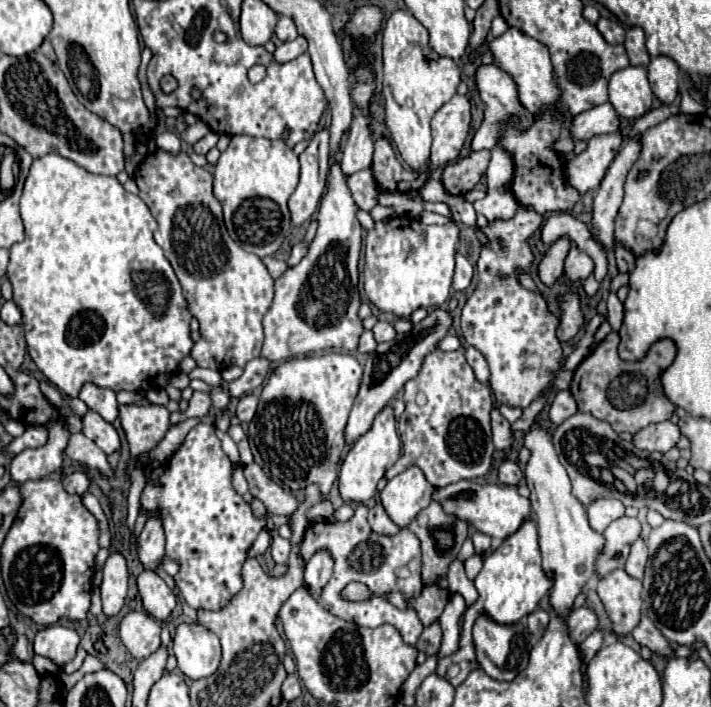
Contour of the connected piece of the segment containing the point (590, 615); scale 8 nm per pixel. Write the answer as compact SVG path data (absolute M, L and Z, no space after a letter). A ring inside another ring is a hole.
M582 606L582 608L570 612L570 616L564 620L564 626L566 626L572 642L582 644L598 628L598 618L588 606Z

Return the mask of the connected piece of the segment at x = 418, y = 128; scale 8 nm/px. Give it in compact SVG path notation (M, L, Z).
M396 10L388 18L382 48L382 96L386 106L386 126L404 162L412 170L420 170L430 156L432 116L456 94L460 84L460 68L452 58L440 60L428 44L428 30L408 10Z

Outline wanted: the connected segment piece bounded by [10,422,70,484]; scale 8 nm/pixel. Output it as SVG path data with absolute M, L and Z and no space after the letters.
M54 424L48 430L48 444L40 448L30 448L20 452L12 458L10 474L16 482L28 482L28 480L40 480L62 466L62 454L68 444L68 428L64 424Z

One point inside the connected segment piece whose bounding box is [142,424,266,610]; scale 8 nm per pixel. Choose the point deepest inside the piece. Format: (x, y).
(209, 528)

